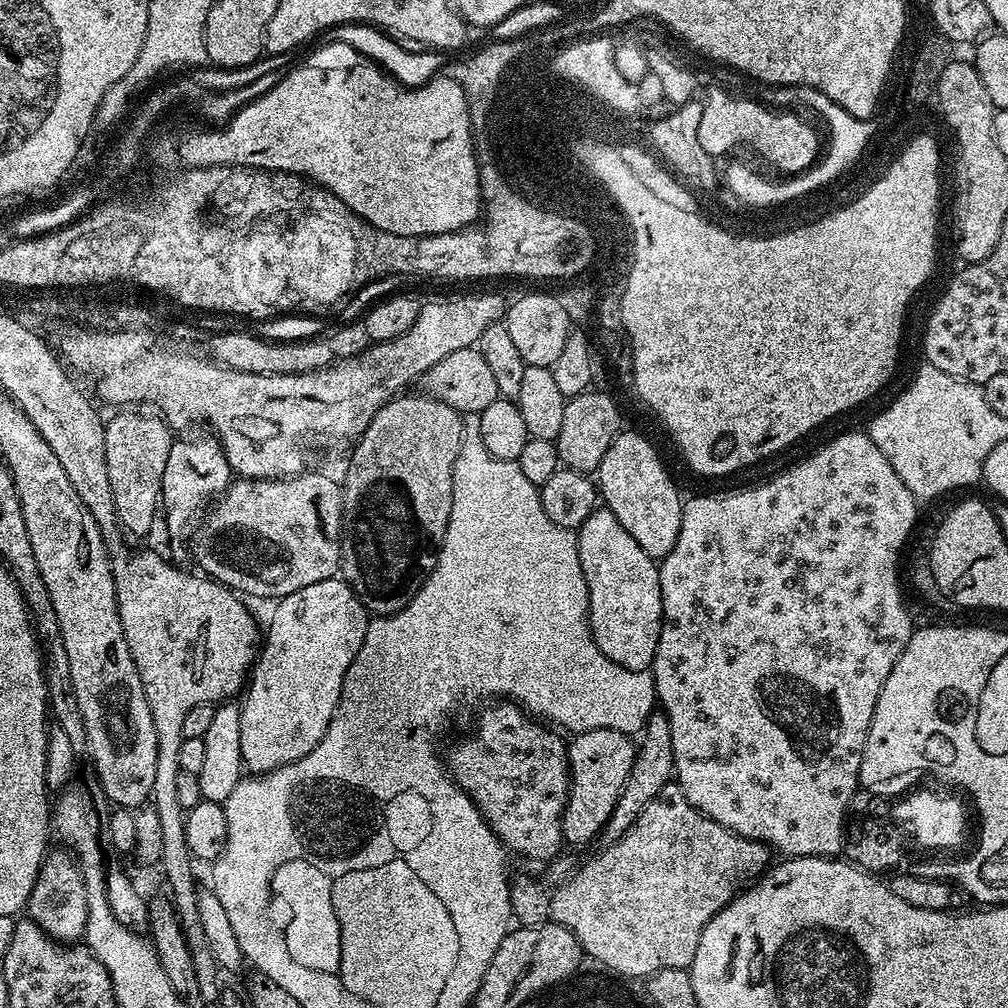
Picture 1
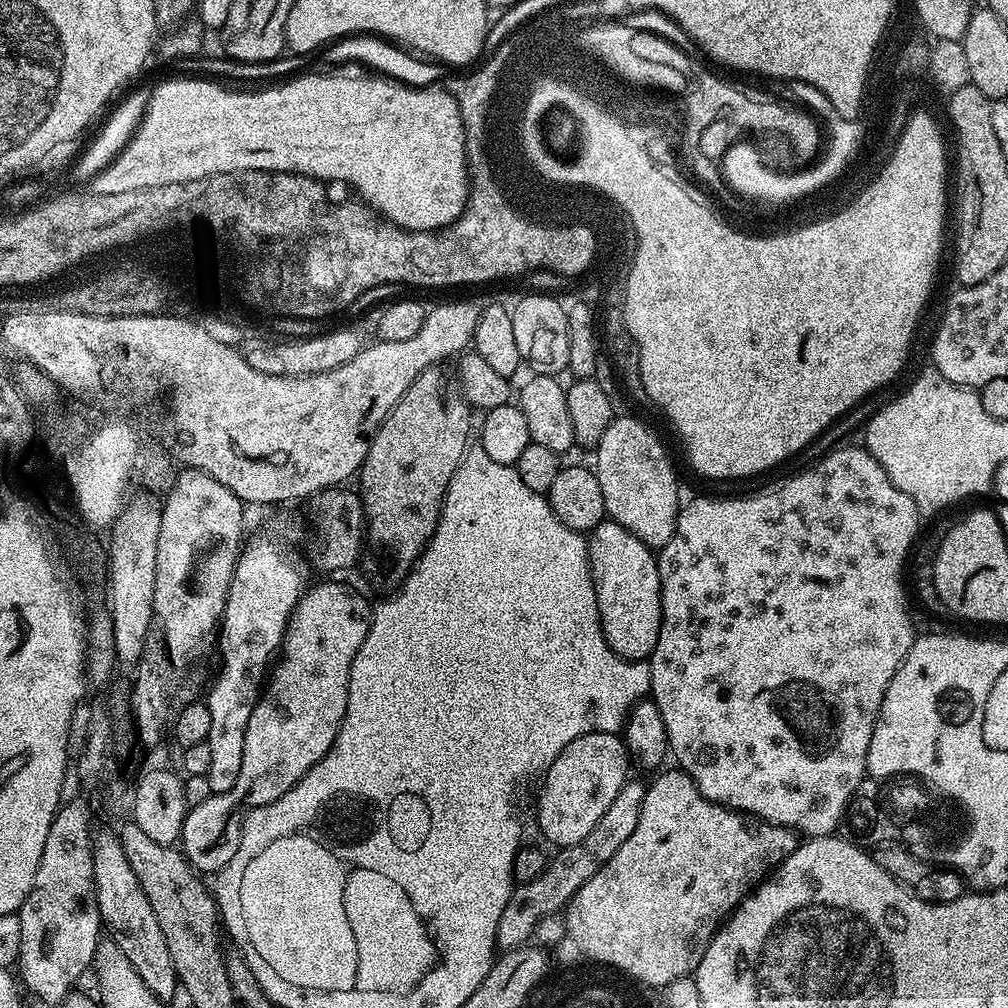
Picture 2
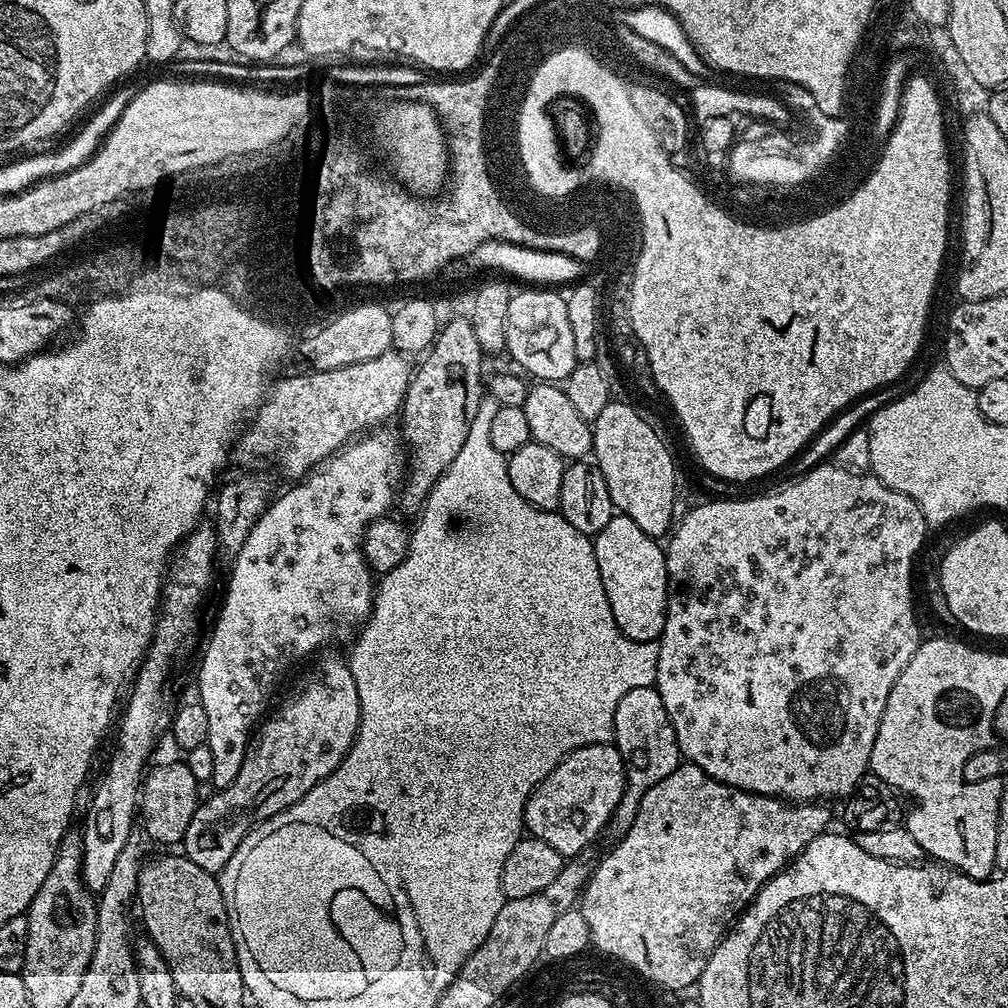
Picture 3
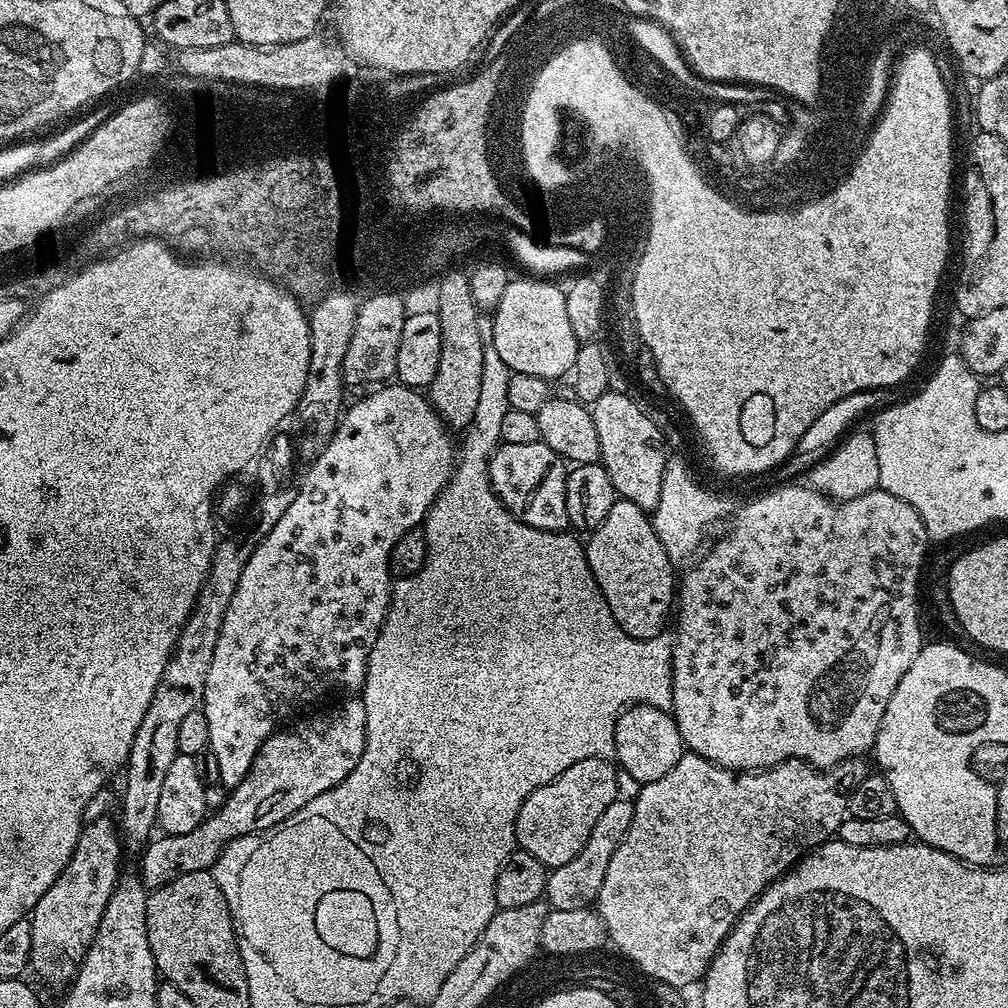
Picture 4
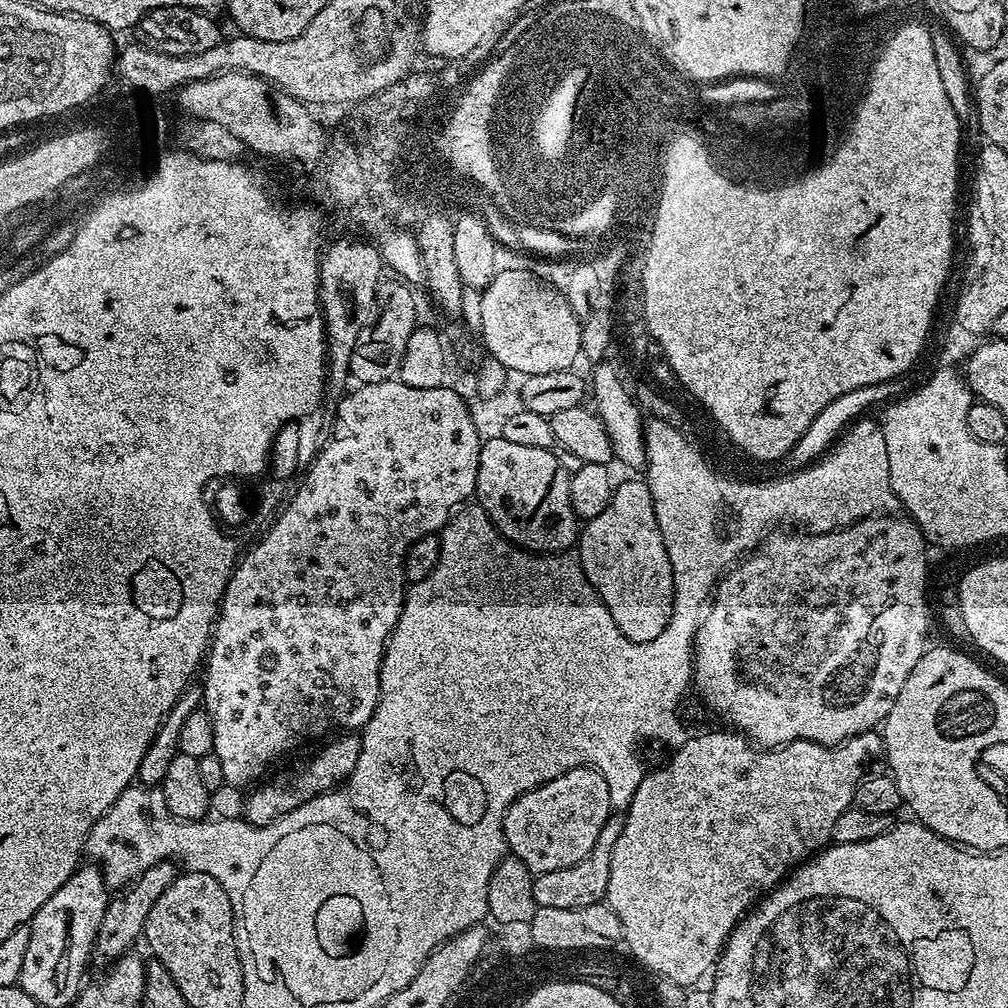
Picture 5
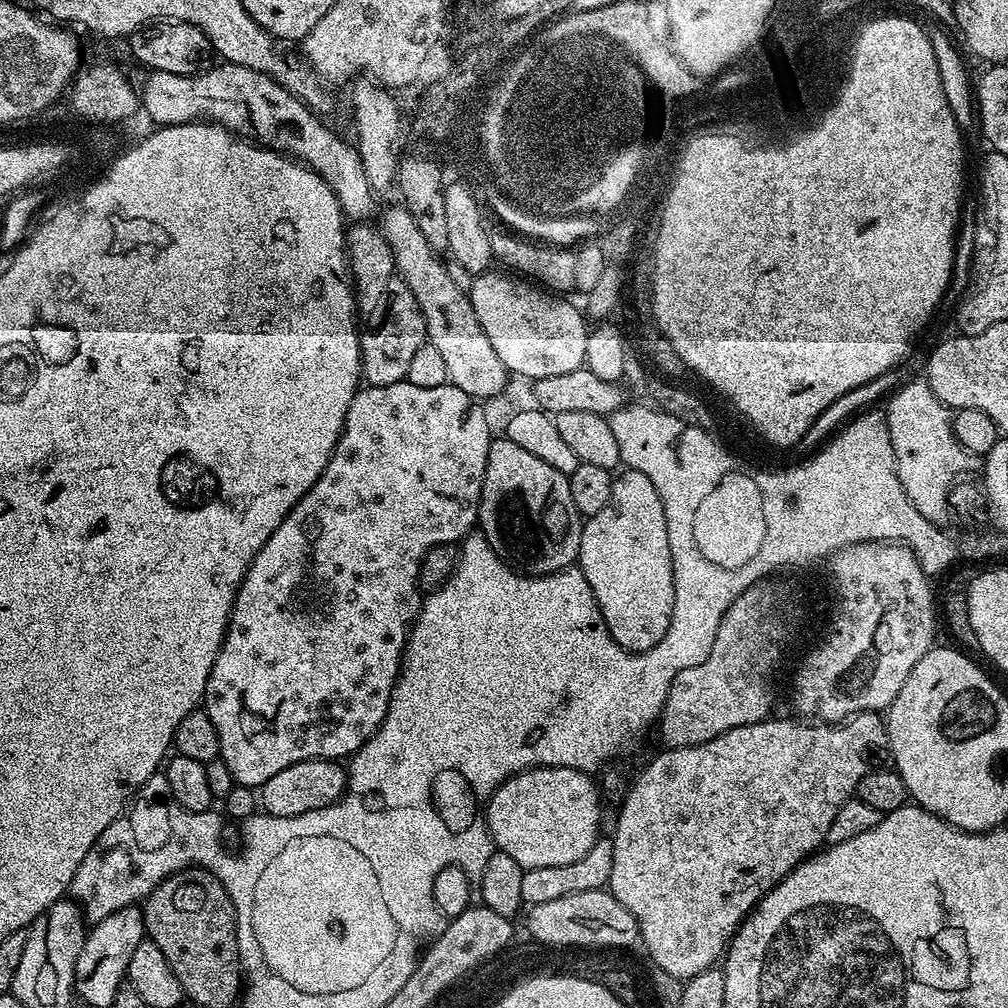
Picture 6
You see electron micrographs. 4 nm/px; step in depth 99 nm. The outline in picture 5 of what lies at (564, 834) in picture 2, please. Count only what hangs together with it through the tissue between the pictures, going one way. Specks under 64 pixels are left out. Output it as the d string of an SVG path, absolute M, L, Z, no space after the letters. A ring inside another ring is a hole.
M575 768L534 790L522 793L508 807L504 815L504 837L508 843L508 852L524 862L533 874L566 870L582 862L582 858L593 849L602 826L613 812L606 778L602 778L602 774L593 768Z

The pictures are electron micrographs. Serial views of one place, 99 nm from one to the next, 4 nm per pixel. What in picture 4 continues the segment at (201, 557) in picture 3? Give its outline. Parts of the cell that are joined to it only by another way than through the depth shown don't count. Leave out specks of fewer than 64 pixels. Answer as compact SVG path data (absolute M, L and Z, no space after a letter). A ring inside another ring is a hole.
M89 819L78 834L74 854L66 862L66 870L54 878L54 886L38 898L32 907L32 962L31 971L37 972L48 984L67 985L80 963L84 961L86 950L92 944L106 910L106 902L116 889L116 881L122 875L120 869L122 836L117 825L108 820Z

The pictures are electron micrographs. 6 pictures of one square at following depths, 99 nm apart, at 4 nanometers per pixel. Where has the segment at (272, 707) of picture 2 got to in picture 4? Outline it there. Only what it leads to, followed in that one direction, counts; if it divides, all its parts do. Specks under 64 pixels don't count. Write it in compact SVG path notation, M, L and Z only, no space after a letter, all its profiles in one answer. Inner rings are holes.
M348 698L337 712L324 712L293 728L283 728L262 742L246 778L227 793L220 809L205 816L190 834L160 834L148 841L139 857L138 869L145 888L161 888L182 874L209 871L231 840L272 828L302 810L318 794L326 794L326 790L338 786L358 766L362 750L366 750L366 706L360 698Z

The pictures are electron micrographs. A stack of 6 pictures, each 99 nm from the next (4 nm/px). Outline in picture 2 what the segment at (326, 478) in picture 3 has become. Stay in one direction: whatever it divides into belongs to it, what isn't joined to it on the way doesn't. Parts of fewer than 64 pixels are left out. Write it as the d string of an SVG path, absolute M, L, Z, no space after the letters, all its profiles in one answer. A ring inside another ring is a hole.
M294 517L276 520L272 528L266 529L265 532L256 532L253 536L251 533L243 545L240 557L236 559L236 569L230 582L224 614L218 625L220 665L216 668L216 681L206 697L210 710L210 770L207 776L213 793L229 792L234 782L238 782L238 770L242 767L242 738L246 738L246 722L250 722L250 714L260 701L274 654L279 653L284 642L284 631L288 629L292 611L296 609L296 603L309 587L308 568L300 561L299 554L292 549L292 544L298 543L303 536L304 528Z

